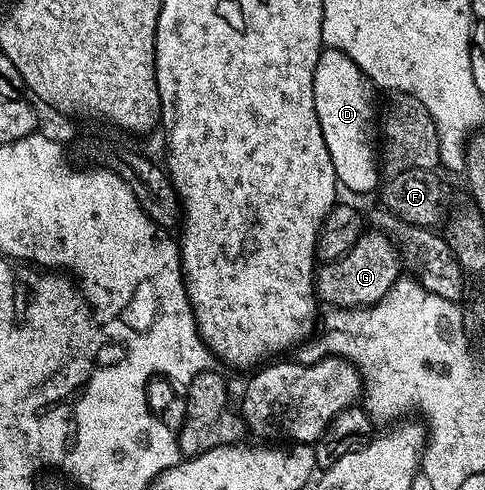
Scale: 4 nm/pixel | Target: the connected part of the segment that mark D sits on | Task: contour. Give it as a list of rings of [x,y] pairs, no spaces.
[[[325,49],[318,60],[318,68],[314,68],[314,112],[318,112],[318,124],[322,128],[322,140],[326,140],[326,152],[330,152],[330,164],[334,164],[334,172],[336,173],[336,181],[341,187],[344,186],[352,194],[368,194],[377,189],[382,182],[382,166],[378,161],[378,112],[376,116],[376,94],[377,87],[372,85],[371,80],[362,72],[362,68],[358,68],[358,64],[354,64],[354,60],[350,60],[350,56],[346,56],[341,50]]]

